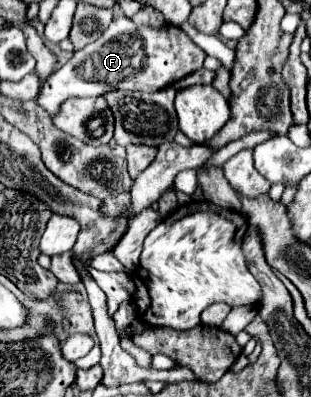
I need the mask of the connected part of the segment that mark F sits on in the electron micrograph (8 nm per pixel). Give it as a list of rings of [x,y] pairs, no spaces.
[[[114,18],[110,28],[94,44],[74,52],[74,56],[48,78],[36,102],[54,118],[60,104],[68,98],[96,98],[110,90],[156,92],[174,86],[178,80],[186,78],[186,74],[202,68],[204,58],[206,54],[178,26],[166,24],[162,28],[150,28],[136,26],[130,18]]]

